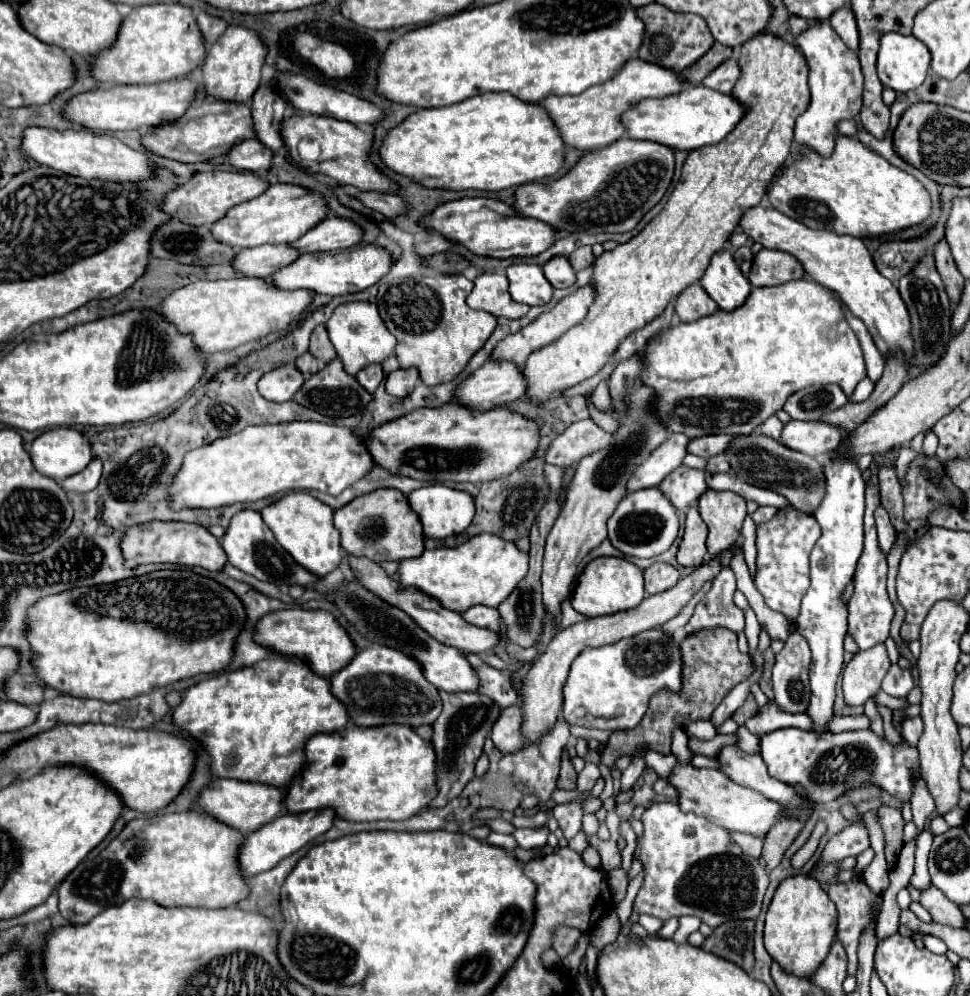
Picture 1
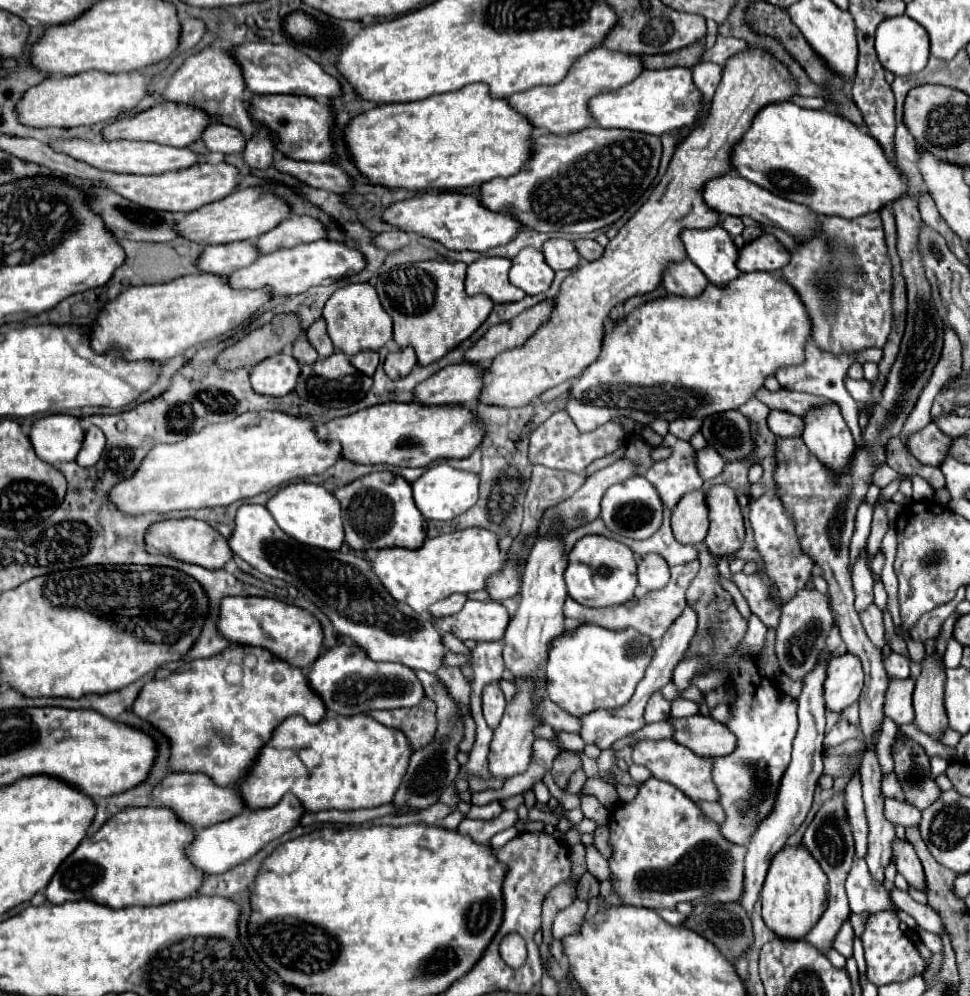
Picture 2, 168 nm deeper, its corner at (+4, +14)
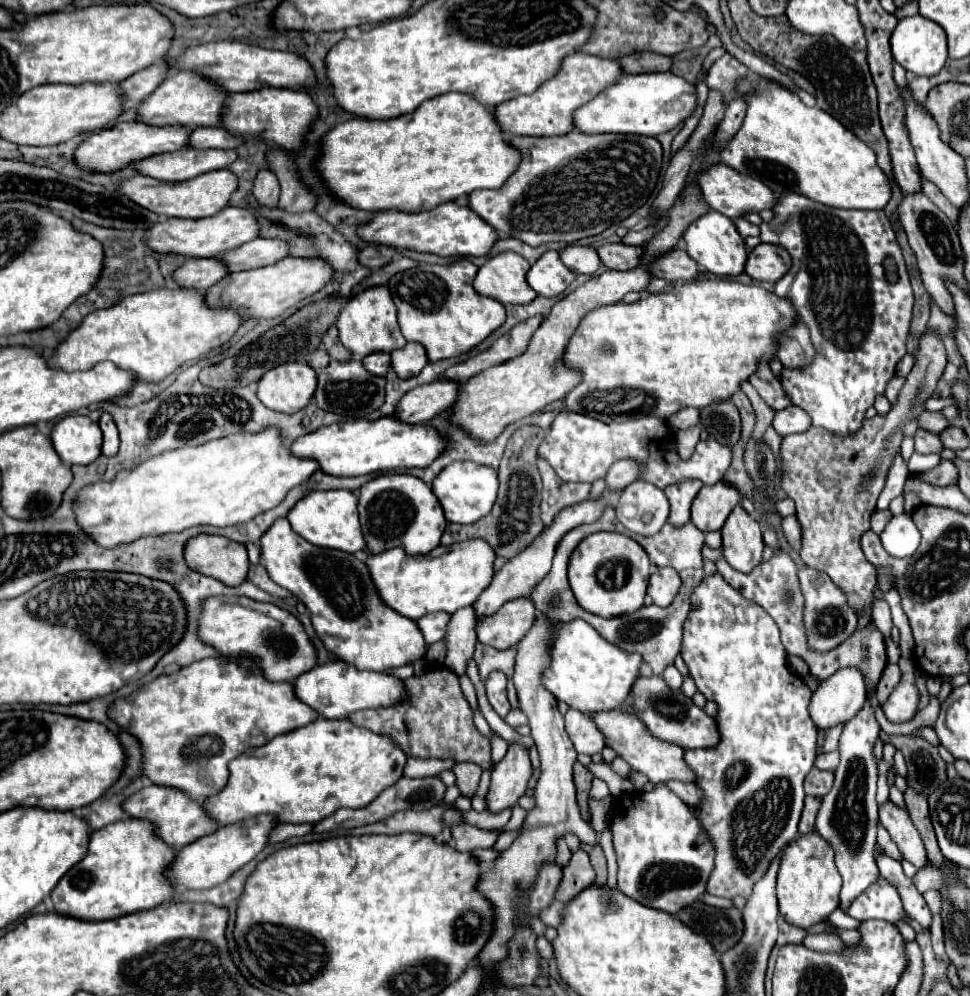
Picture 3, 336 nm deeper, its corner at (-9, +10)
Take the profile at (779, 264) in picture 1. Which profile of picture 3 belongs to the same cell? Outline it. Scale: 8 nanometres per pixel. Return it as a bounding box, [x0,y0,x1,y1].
[744,244,792,282]

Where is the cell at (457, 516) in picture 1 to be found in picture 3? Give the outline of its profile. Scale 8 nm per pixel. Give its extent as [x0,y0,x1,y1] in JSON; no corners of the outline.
[432,462,498,524]

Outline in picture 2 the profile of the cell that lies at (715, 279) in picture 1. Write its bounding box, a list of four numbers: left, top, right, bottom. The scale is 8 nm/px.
[681,224,739,284]

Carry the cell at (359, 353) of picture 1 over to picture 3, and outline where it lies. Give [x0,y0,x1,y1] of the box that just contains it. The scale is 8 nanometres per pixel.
[336,286,406,358]

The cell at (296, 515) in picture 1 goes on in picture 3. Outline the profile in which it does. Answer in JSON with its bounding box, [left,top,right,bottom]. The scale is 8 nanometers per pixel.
[286,490,364,554]

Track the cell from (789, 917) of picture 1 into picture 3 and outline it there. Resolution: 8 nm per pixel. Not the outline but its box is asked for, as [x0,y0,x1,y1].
[778,832,842,928]

